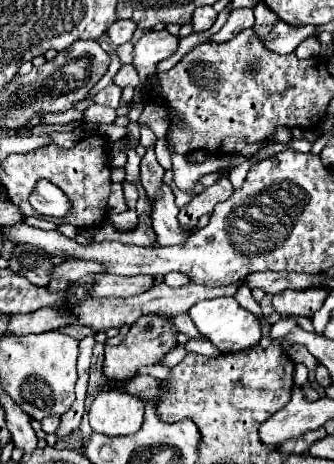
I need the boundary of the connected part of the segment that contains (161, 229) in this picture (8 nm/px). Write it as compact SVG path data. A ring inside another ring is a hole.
M163 184L160 195L152 207L152 226L157 233L159 245L183 245L189 235L185 231L181 231L181 227L179 227L179 221L177 221L179 207L175 203L172 189Z

